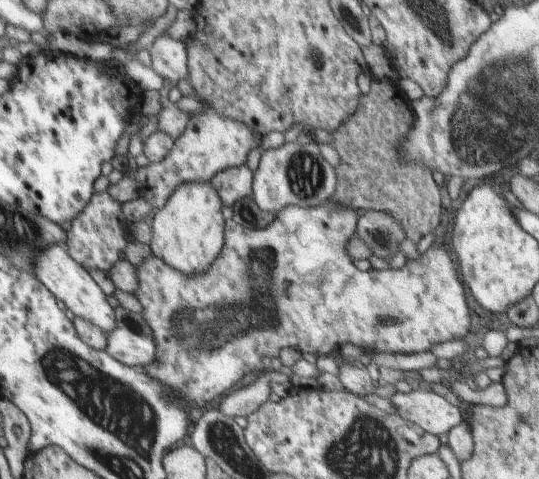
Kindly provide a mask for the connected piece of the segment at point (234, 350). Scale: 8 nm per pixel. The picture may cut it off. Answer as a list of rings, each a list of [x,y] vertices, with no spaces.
[[[325,201],[321,206],[309,206],[307,208],[285,206],[277,213],[274,213],[274,220],[263,229],[245,229],[245,227],[237,225],[231,218],[227,219],[227,223],[225,223],[225,233],[227,233],[225,241],[227,243],[223,243],[223,250],[218,259],[215,259],[215,262],[211,263],[209,269],[203,273],[187,275],[177,271],[162,259],[153,255],[143,258],[141,263],[134,267],[137,287],[135,287],[132,294],[142,307],[141,315],[150,328],[154,343],[157,345],[157,361],[151,362],[149,366],[141,367],[142,371],[148,376],[154,377],[155,380],[159,379],[159,382],[166,388],[175,387],[183,397],[182,405],[186,408],[186,411],[193,415],[193,419],[198,419],[203,411],[215,407],[216,403],[219,403],[224,396],[239,387],[239,383],[243,383],[243,379],[247,379],[247,375],[251,375],[253,371],[265,371],[263,359],[283,355],[283,351],[287,351],[287,347],[292,347],[301,353],[307,352],[314,353],[316,356],[329,356],[337,352],[340,343],[350,343],[371,353],[403,353],[403,355],[407,355],[407,353],[427,351],[435,343],[471,336],[471,314],[469,314],[465,304],[462,283],[457,279],[455,267],[449,260],[445,249],[442,248],[443,245],[440,245],[437,249],[429,247],[425,253],[419,254],[418,260],[411,259],[400,269],[369,269],[360,272],[351,265],[352,260],[346,251],[349,239],[355,234],[357,216],[354,212],[354,210],[341,208],[336,204],[329,206]]]

